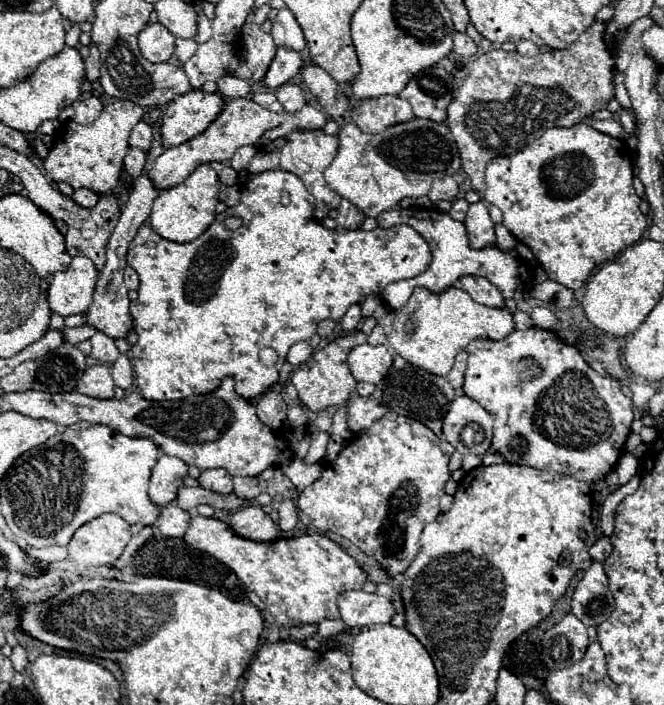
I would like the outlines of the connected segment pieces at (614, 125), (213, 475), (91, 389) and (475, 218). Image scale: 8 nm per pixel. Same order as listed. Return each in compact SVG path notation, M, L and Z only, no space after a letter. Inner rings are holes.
M594 120L592 126L596 130L600 130L600 132L604 132L604 134L608 134L608 136L622 138L622 134L624 134L624 128L618 122L614 122L614 120Z
M212 468L212 470L202 470L198 484L206 490L220 492L220 494L232 494L232 476L224 468Z
M94 364L90 366L84 376L80 378L76 390L84 396L92 396L92 398L114 398L114 380L110 376L110 368L102 366L102 364Z
M484 202L470 204L466 214L466 232L468 232L468 242L474 248L494 244L494 222L490 220L488 208Z

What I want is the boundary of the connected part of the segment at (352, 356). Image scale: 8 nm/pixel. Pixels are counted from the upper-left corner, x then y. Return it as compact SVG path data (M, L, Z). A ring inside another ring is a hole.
M360 344L352 348L348 354L350 372L358 382L378 384L384 372L390 368L390 364L392 364L392 356L386 346Z

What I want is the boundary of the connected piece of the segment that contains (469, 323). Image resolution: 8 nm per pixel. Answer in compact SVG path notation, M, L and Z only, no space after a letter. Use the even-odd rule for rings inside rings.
M452 286L442 294L434 294L426 288L416 288L410 300L394 312L392 326L388 328L388 348L408 360L410 364L416 364L418 368L424 368L426 372L432 372L436 376L446 376L452 370L456 354L470 344L474 338L490 338L490 340L502 340L514 330L512 314L504 308L490 308L474 302L468 292Z

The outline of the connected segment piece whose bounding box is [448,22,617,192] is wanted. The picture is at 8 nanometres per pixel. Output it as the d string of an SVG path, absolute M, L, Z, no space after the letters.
M590 24L568 48L562 50L546 50L536 56L522 56L518 52L506 52L502 48L492 50L488 54L476 56L466 62L466 80L456 90L456 98L448 106L448 128L458 144L458 152L462 158L462 170L468 176L470 184L484 192L484 170L488 160L496 156L510 156L520 152L524 146L534 142L534 134L540 136L552 126L572 126L580 120L590 118L594 112L607 107L614 98L614 83L616 75L616 58L606 48L604 42L604 24Z

